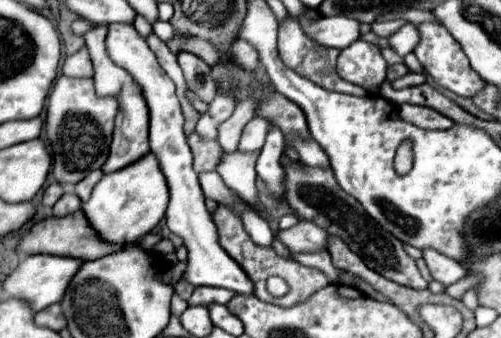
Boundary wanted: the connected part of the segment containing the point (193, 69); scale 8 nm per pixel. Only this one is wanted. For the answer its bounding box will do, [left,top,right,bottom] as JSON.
[177,52,217,104]

